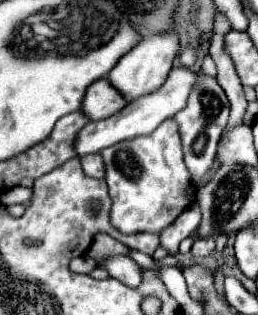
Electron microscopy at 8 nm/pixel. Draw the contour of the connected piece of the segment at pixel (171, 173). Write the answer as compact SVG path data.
M175 119L163 121L153 133L121 141L101 151L105 181L113 199L111 223L123 233L159 233L195 201L195 187L183 161Z

